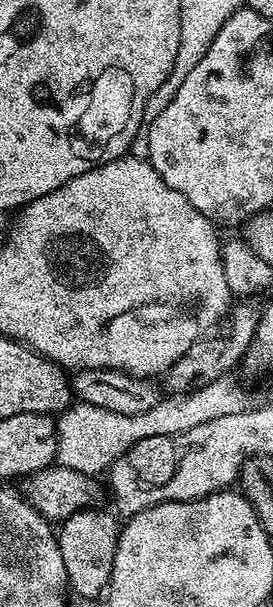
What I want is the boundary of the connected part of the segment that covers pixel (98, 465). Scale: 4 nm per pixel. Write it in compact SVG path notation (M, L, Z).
M217 377L202 387L189 390L185 395L176 393L161 398L156 406L141 415L110 413L89 403L73 402L59 412L56 419L56 463L83 475L96 477L107 472L113 461L140 439L186 433L186 429L202 425L202 421L213 421L216 417L243 411L250 403L248 395L234 380L228 378L232 377Z

